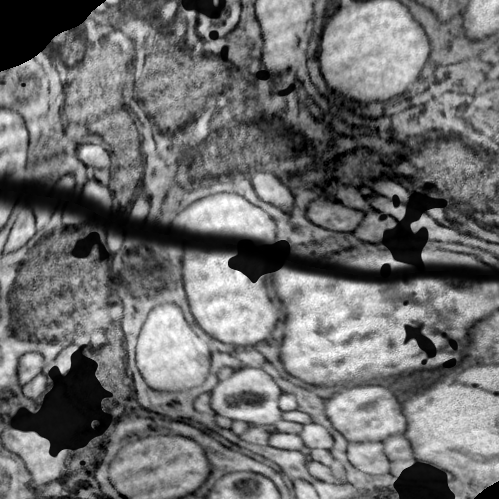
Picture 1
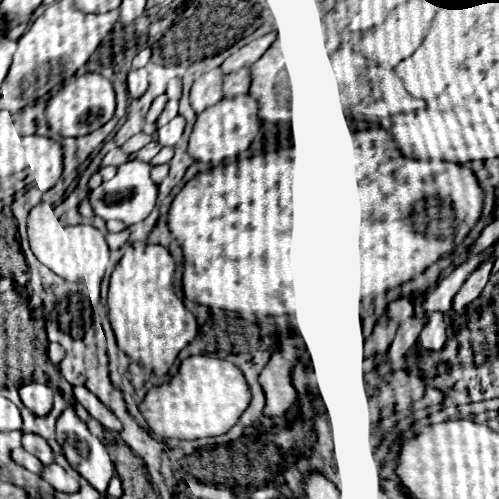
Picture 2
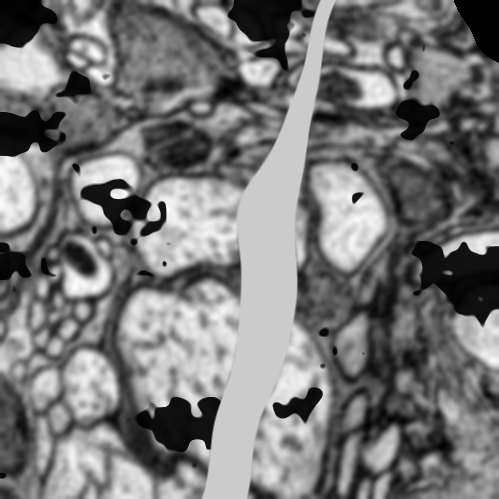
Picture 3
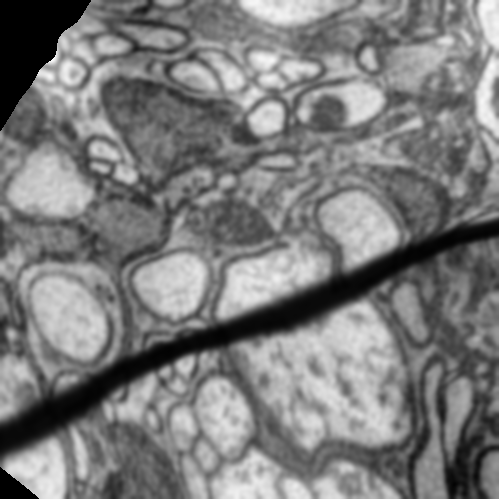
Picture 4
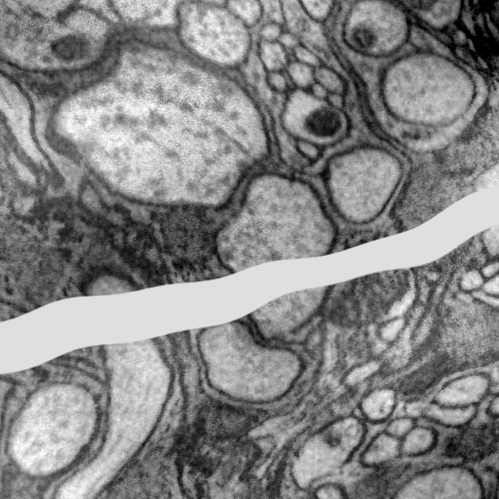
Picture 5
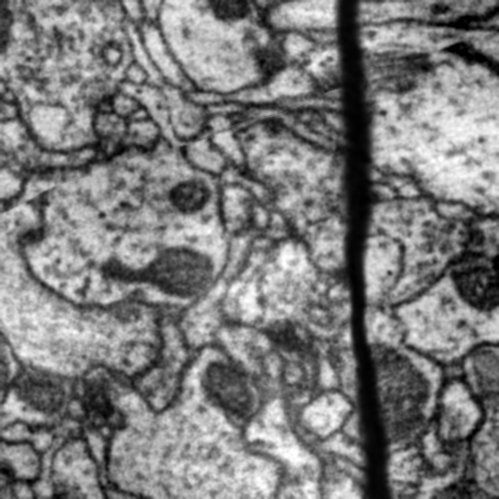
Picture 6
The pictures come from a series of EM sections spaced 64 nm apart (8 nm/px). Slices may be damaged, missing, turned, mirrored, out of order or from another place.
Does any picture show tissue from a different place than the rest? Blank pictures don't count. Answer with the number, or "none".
6

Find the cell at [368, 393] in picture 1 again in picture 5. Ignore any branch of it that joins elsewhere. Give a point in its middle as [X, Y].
[213, 34]

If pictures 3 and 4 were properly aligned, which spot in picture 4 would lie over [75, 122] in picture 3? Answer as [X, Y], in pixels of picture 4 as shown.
[122, 231]

